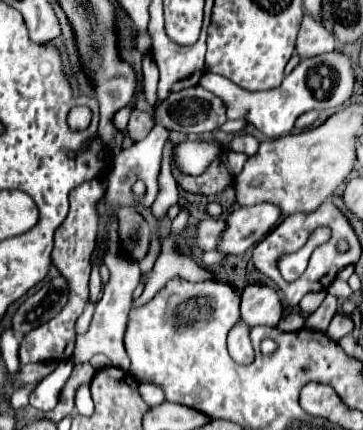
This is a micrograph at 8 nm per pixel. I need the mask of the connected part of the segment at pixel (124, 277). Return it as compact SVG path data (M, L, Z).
M112 220L112 224L108 224L108 230L106 230L104 264L110 270L110 280L104 286L104 294L102 294L100 302L96 304L90 330L84 336L78 336L78 340L76 340L76 350L74 350L72 360L74 362L88 362L94 354L104 354L104 356L108 356L112 366L128 370L130 360L126 356L122 338L124 338L124 330L126 330L126 322L128 322L128 312L130 312L130 306L132 306L132 292L140 282L140 266L138 266L138 260L132 260L124 252L122 244L118 240L118 220Z

